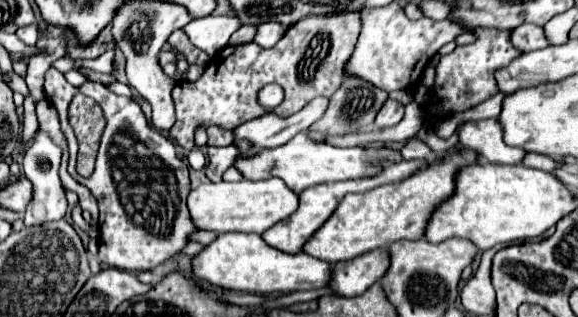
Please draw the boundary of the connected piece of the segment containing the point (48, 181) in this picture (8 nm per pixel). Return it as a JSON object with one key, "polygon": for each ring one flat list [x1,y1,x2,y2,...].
{"polygon":[[37,131,37,137,35,137,35,143,31,149,25,151,25,159,23,159,23,173,25,177,35,183,35,189,33,189,33,199,25,211,25,225,31,227,31,225,41,225,41,223,47,223,47,221,59,221,65,217,67,213,67,199,65,199,65,191,61,187,61,179,59,179,59,161,61,161,61,149,57,145,53,145,53,141,43,133,43,131]]}

